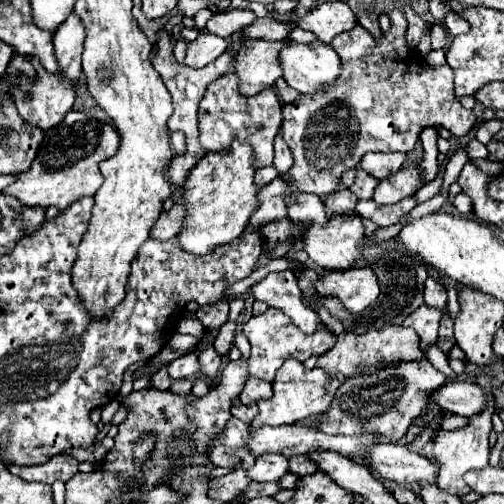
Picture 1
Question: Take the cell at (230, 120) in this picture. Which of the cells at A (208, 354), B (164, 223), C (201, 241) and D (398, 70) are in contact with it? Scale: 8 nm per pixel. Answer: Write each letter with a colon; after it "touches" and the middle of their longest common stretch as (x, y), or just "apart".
A: apart
B: apart
C: touches (242, 141)
D: touches (281, 117)

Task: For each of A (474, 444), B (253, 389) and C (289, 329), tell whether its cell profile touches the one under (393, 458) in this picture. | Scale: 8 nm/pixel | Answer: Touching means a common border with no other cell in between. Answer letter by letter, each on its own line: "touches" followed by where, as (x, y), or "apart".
A: touches (437, 470)
B: apart
C: apart

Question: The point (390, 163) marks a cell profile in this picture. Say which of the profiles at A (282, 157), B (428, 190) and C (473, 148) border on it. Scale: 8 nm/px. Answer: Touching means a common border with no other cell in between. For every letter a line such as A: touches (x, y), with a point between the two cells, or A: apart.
A: apart
B: apart
C: apart

